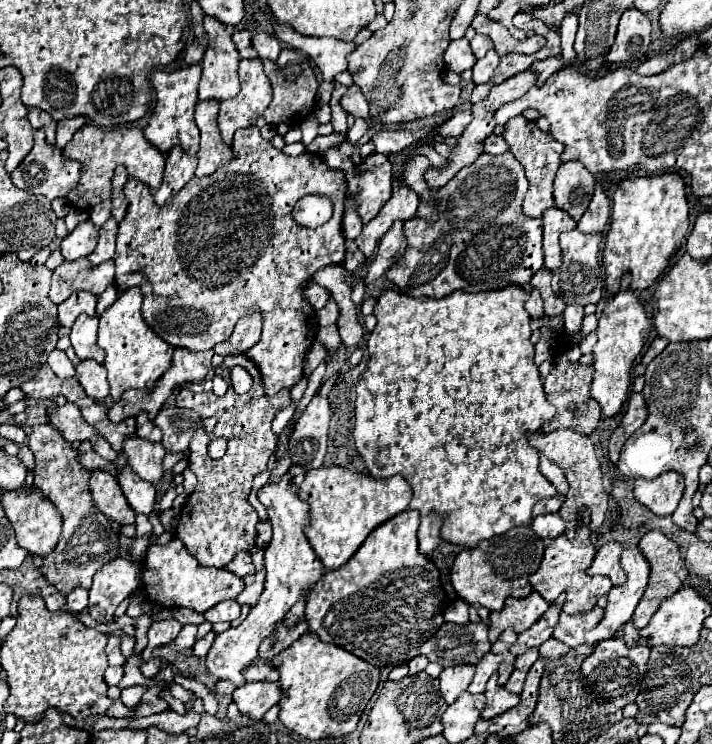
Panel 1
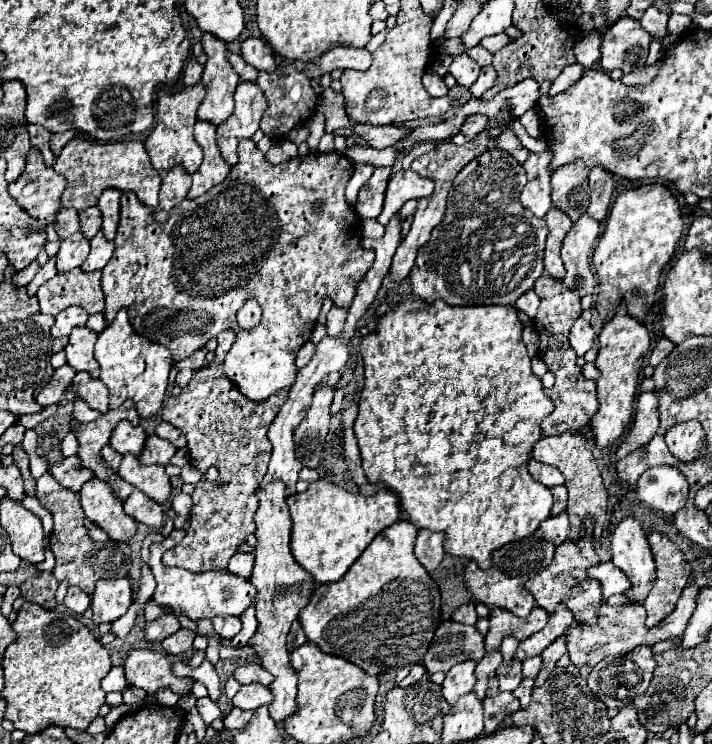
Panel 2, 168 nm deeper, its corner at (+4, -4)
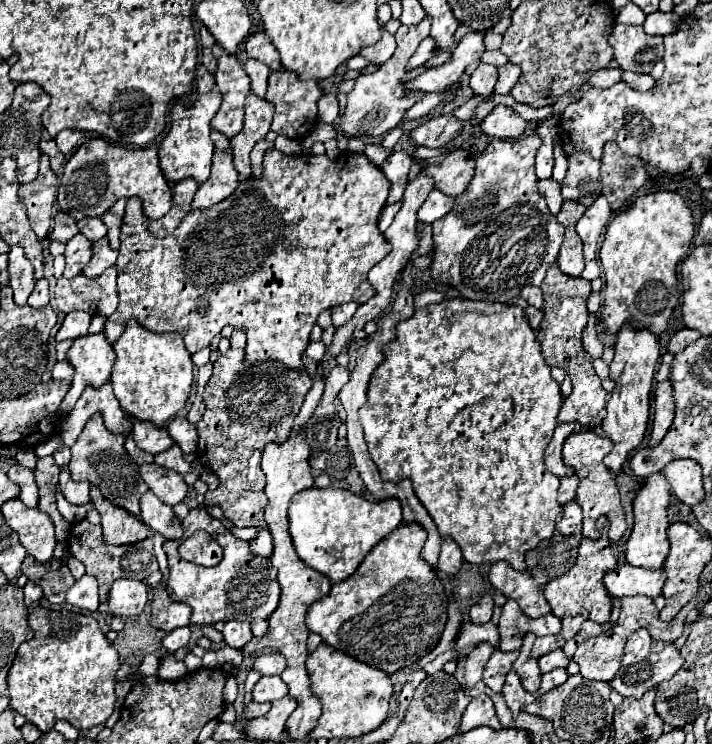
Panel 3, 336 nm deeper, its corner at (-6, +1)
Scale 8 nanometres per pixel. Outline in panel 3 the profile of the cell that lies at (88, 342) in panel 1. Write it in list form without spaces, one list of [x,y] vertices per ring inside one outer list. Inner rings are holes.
[[[104,333],[84,335],[74,341],[66,361],[74,367],[74,381],[60,407],[64,415],[74,407],[86,387],[102,387],[110,379],[114,349],[106,341]]]

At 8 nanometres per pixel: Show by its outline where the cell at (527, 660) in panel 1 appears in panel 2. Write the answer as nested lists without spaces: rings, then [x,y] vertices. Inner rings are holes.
[[[534,656],[534,658],[526,658],[524,662],[522,662],[522,670],[524,670],[524,676],[530,676],[530,678],[534,678],[538,672],[540,672],[540,666],[542,666],[542,658],[540,656]]]

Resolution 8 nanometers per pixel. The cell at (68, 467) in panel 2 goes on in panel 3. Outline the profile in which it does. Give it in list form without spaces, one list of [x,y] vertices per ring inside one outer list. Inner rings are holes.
[[[64,467],[62,471],[60,471],[60,491],[62,491],[62,495],[70,501],[70,503],[74,503],[74,505],[86,505],[88,501],[90,501],[90,483],[86,483],[86,481],[80,481],[80,483],[76,483],[76,481],[72,481],[70,479],[70,475],[68,475],[68,467]]]

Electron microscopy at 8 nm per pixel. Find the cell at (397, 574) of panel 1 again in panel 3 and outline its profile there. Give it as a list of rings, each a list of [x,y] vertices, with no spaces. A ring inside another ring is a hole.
[[[416,523],[402,525],[392,531],[366,555],[366,559],[350,579],[334,583],[326,597],[310,605],[306,615],[308,629],[318,633],[326,645],[332,645],[334,649],[344,651],[346,655],[386,673],[396,673],[430,653],[440,641],[446,625],[448,597],[438,575],[432,571],[432,567],[428,567],[428,563],[424,563],[424,559],[420,559],[424,539],[426,531]]]

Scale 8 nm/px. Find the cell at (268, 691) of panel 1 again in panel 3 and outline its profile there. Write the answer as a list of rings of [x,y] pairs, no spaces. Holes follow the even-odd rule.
[[[276,675],[276,677],[262,677],[256,687],[254,687],[254,701],[264,703],[264,701],[276,701],[282,699],[284,695],[288,695],[288,687],[284,685],[284,681]]]

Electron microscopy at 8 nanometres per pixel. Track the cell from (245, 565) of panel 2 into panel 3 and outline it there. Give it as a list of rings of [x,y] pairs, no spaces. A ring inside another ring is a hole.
[[[260,529],[260,533],[250,541],[252,553],[260,557],[270,557],[272,555],[272,535],[268,529]]]

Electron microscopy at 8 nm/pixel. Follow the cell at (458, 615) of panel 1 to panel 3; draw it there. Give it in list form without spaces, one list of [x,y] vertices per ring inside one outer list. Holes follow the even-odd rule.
[[[484,595],[476,605],[472,605],[470,609],[470,621],[472,623],[488,623],[492,617],[492,609],[494,609],[494,601],[492,595]]]

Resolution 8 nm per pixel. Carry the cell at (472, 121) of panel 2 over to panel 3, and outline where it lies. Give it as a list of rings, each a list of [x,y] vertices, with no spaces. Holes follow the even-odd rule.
[[[506,105],[494,107],[494,111],[480,123],[480,127],[486,135],[498,137],[498,139],[522,137],[526,131],[526,125],[528,125],[528,121],[522,119],[514,109],[506,107]]]

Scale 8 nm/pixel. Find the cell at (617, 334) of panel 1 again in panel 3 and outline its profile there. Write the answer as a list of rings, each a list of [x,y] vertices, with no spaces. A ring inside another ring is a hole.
[[[624,325],[618,333],[614,351],[616,353],[610,363],[610,379],[616,383],[616,389],[612,391],[610,401],[606,403],[606,417],[602,421],[602,431],[614,443],[612,453],[604,457],[604,465],[614,475],[618,475],[622,471],[622,465],[630,457],[630,453],[634,449],[638,449],[640,443],[644,441],[644,435],[648,429],[650,391],[652,391],[656,363],[660,359],[660,345],[650,331],[646,331],[646,329],[634,331],[632,327]]]

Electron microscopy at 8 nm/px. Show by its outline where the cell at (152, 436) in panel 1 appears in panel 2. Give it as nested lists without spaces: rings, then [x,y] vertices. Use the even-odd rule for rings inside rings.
[[[150,434],[146,438],[146,448],[140,454],[140,462],[142,464],[166,464],[174,456],[174,452],[176,448],[168,440],[162,440],[160,436]]]

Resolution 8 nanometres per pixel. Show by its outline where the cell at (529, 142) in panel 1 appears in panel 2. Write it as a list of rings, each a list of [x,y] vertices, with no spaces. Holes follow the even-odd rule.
[[[544,150],[538,154],[532,152],[522,164],[528,174],[528,182],[524,190],[520,192],[520,200],[522,200],[522,206],[528,208],[538,218],[542,218],[552,206],[552,200],[550,200],[550,174],[552,172],[548,168],[552,156],[554,154],[550,150]]]

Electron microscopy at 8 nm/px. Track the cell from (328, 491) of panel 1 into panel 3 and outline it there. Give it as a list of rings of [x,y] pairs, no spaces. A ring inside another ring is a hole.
[[[328,487],[328,489],[306,489],[290,501],[290,535],[298,557],[312,569],[320,571],[332,583],[348,579],[362,559],[378,545],[390,531],[402,523],[402,509],[398,499],[386,499],[370,503],[350,491]]]

